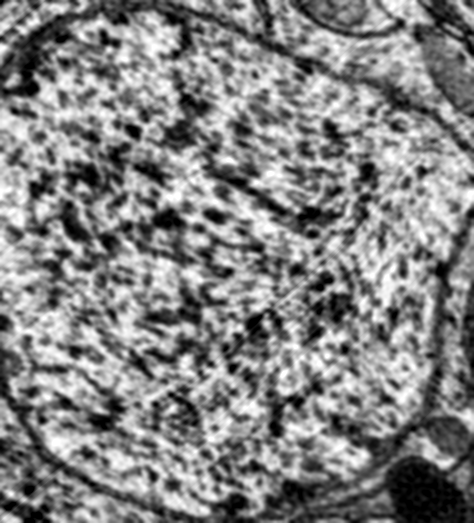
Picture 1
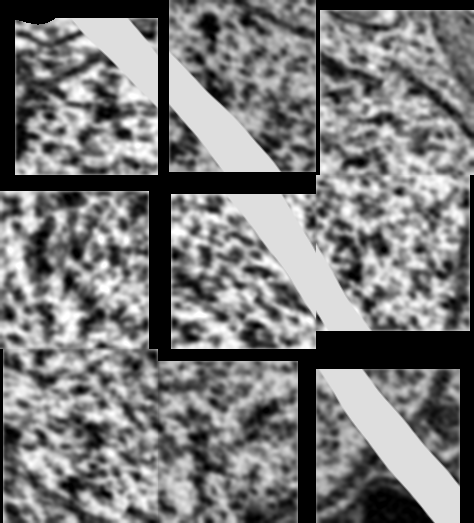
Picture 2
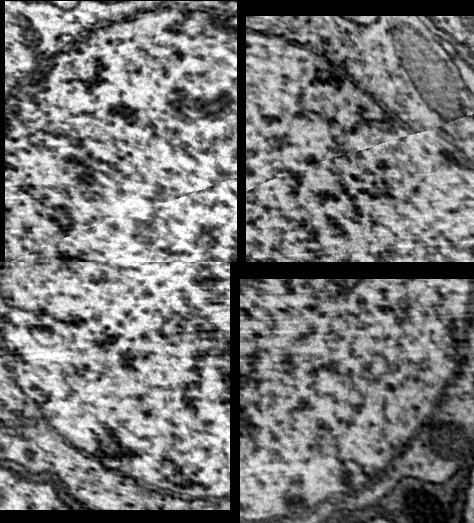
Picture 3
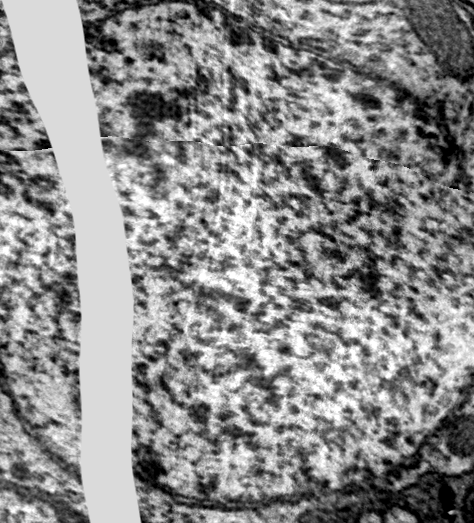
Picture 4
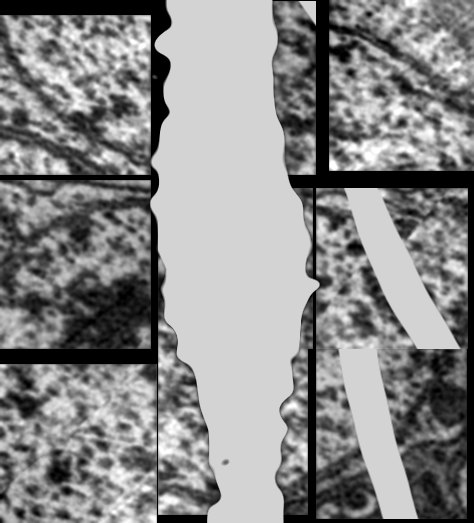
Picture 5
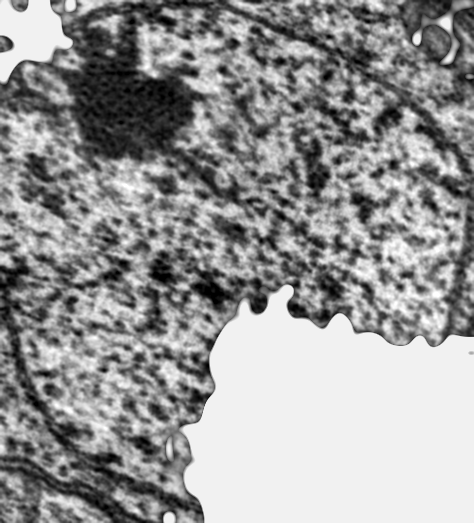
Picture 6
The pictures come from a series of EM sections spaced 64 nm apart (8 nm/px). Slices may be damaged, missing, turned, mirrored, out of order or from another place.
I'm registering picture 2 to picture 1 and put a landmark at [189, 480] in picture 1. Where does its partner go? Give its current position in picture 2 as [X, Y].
[162, 500]

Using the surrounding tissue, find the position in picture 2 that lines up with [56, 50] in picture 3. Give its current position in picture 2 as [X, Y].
[45, 82]

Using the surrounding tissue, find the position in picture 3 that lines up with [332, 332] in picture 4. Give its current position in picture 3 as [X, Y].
[301, 347]

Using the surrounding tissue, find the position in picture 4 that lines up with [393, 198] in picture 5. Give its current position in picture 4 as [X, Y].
[226, 3]

